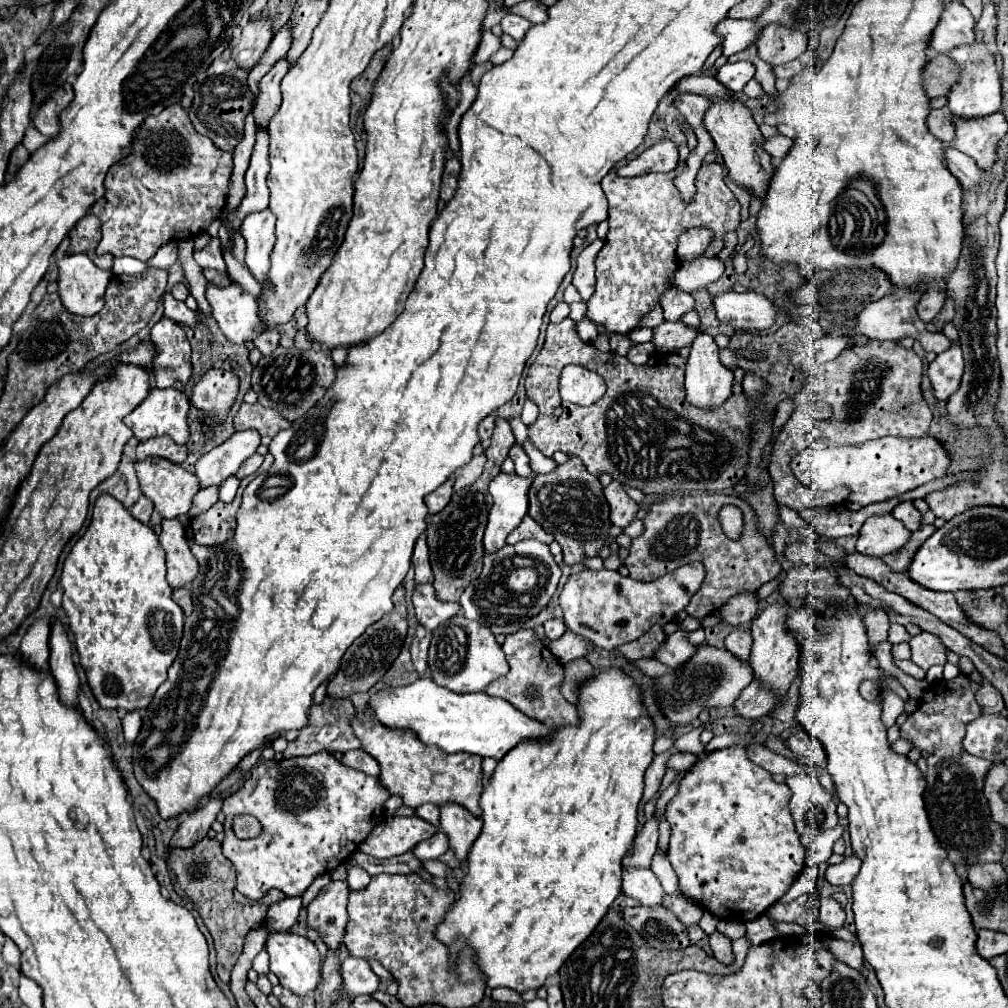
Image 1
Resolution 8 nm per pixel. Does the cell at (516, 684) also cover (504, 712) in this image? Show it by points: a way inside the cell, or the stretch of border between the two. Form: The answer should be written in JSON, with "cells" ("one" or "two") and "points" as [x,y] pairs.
{"cells":"two","points":[[485,692],[492,697],[505,699],[516,709],[528,715],[528,717],[537,719],[556,729]]}

